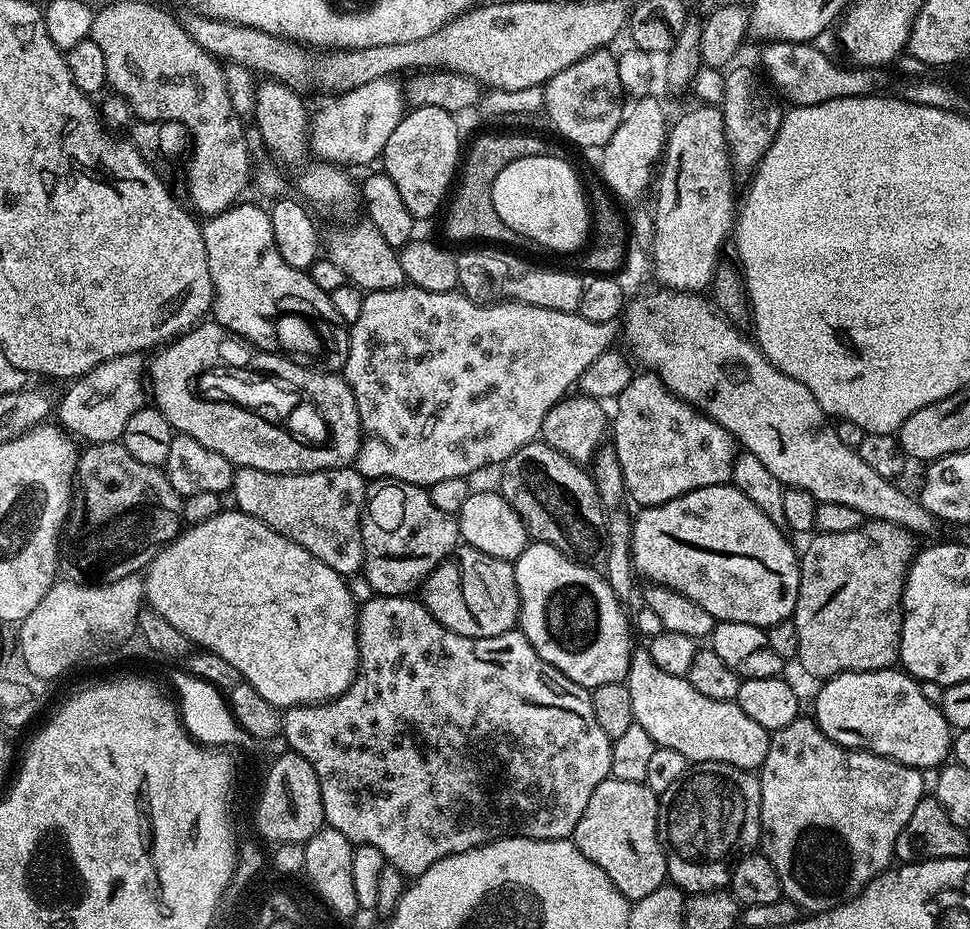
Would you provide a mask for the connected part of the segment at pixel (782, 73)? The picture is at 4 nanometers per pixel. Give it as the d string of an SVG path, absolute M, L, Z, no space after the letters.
M785 40L768 42L764 48L764 68L768 71L767 79L771 87L789 105L792 106L814 106L822 102L830 102L834 98L862 98L863 96L874 96L885 91L884 83L888 76L883 67L880 66L847 66L843 68L835 64L824 52L816 49L815 43L791 44Z

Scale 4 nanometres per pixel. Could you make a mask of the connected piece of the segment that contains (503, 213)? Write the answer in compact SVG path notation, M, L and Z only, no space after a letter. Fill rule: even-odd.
M545 154L543 156L531 156L530 158L518 158L494 178L494 186L490 197L490 208L498 214L510 230L516 232L517 237L533 240L552 252L572 252L575 248L583 249L590 236L590 205L586 199L586 188L576 177L576 172L560 156Z

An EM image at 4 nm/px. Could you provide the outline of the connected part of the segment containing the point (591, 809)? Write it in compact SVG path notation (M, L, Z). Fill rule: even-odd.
M609 778L600 783L594 794L590 794L590 803L586 810L582 810L582 818L578 818L578 826L570 837L590 862L606 870L610 882L614 882L629 902L654 894L654 890L665 887L668 880L664 848L658 834L659 809L657 793L650 791L644 783Z

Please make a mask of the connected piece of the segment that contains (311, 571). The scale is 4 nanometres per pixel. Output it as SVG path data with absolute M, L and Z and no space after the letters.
M221 510L214 518L206 518L206 522L198 522L185 527L175 540L171 540L157 551L156 557L152 559L152 563L143 573L144 599L147 607L164 618L166 622L170 622L186 638L192 640L197 649L218 654L218 658L226 658L226 662L230 666L234 666L241 681L254 686L254 690L258 690L258 694L262 694L262 698L276 708L287 710L298 704L321 704L325 700L341 696L352 684L353 678L356 677L356 667L360 665L356 642L358 605L350 594L347 579L340 573L330 570L330 566L326 566L326 562L318 562L318 558L314 558L314 554L302 550L302 546L298 546L290 538L286 538L282 534L270 530L270 526L258 522L258 518L250 518L245 512L239 510L231 511Z

